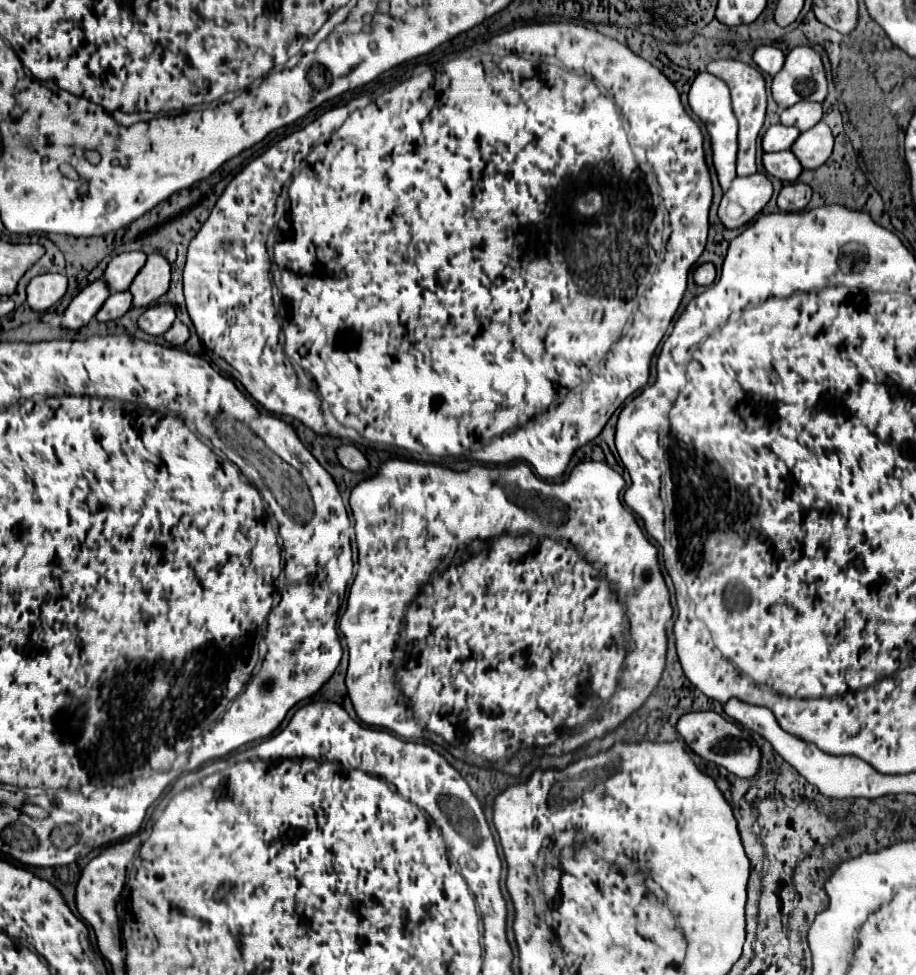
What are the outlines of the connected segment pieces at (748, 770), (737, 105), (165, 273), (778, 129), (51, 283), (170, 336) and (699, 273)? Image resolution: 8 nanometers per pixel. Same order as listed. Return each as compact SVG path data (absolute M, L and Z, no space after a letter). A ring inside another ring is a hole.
M714 711L688 713L688 715L680 717L680 721L676 725L676 731L684 739L684 743L690 747L690 751L694 751L704 761L716 763L716 765L728 769L730 773L734 773L738 777L756 775L758 765L760 765L760 749L758 749L758 745L754 743L750 731L746 731L740 725L728 721L726 717L722 717L722 715L714 713Z
M736 59L712 61L706 71L720 77L722 81L726 81L726 85L732 93L732 107L734 107L734 115L740 125L740 131L738 131L738 175L754 175L756 173L756 139L758 139L758 133L764 123L764 115L766 115L764 79L758 69L754 69L742 61L736 61Z
M150 255L130 285L134 297L132 307L150 307L156 303L170 285L170 263L162 255Z
M772 125L764 137L762 137L762 149L766 153L776 153L776 151L786 151L792 147L792 143L798 139L800 131L796 127L784 127L784 125Z
M60 273L38 275L28 283L26 293L28 293L28 305L34 311L46 311L64 297L66 277Z
M178 319L174 321L174 325L164 333L164 339L172 345L172 347L180 347L180 345L184 345L186 341L188 341L188 327L184 325L184 323L180 323Z
M704 263L704 265L698 265L698 267L694 269L694 281L696 281L698 285L708 287L708 285L714 283L714 277L716 277L716 269L714 269L712 263Z

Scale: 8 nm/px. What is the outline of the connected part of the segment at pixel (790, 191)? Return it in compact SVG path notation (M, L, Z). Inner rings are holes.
M790 183L782 187L778 195L778 207L782 211L802 211L812 197L812 189L806 183Z

